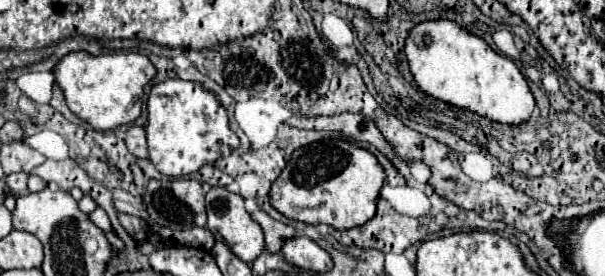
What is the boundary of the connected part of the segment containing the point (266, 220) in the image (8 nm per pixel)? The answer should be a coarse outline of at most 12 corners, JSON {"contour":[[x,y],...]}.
{"contour":[[259,210],[251,216],[265,232],[265,244],[273,254],[285,240],[295,238],[295,228],[273,220]]}

